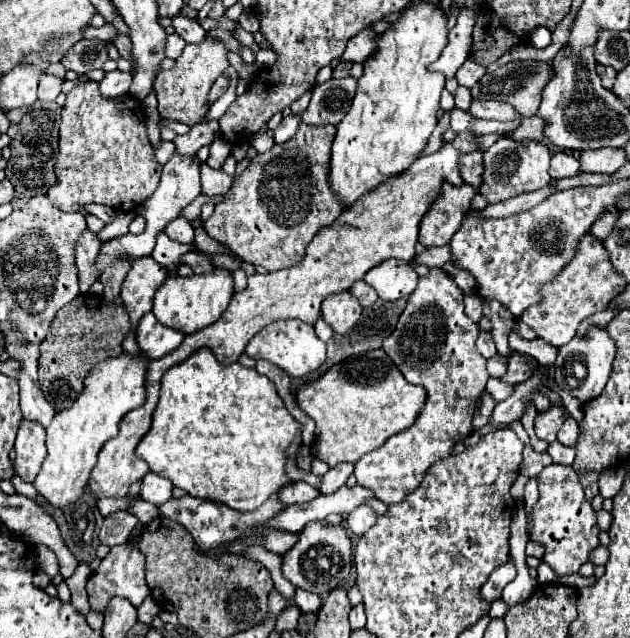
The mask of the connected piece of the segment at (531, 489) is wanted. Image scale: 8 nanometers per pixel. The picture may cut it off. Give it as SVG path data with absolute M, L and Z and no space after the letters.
M531 477L529 483L525 485L525 513L527 513L527 523L531 523L531 521L529 521L529 515L531 515L531 511L533 511L533 505L537 503L537 499L539 499L537 481L535 481L535 477Z

